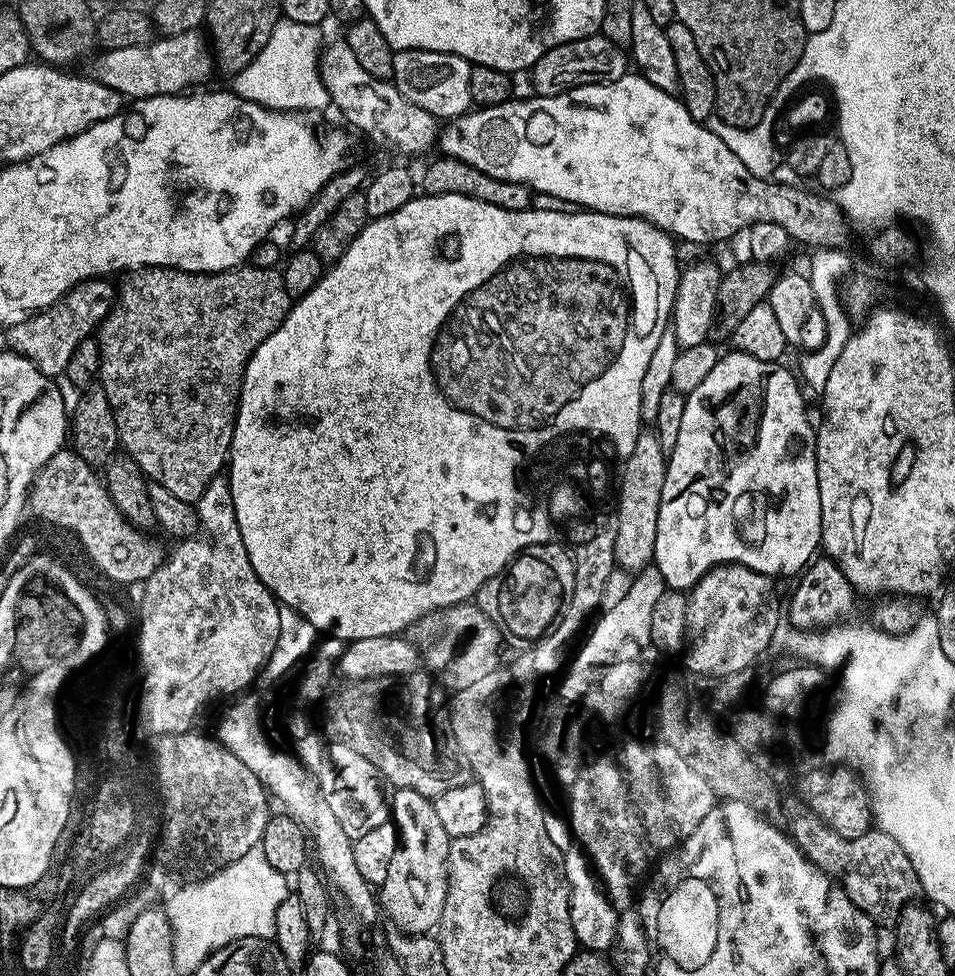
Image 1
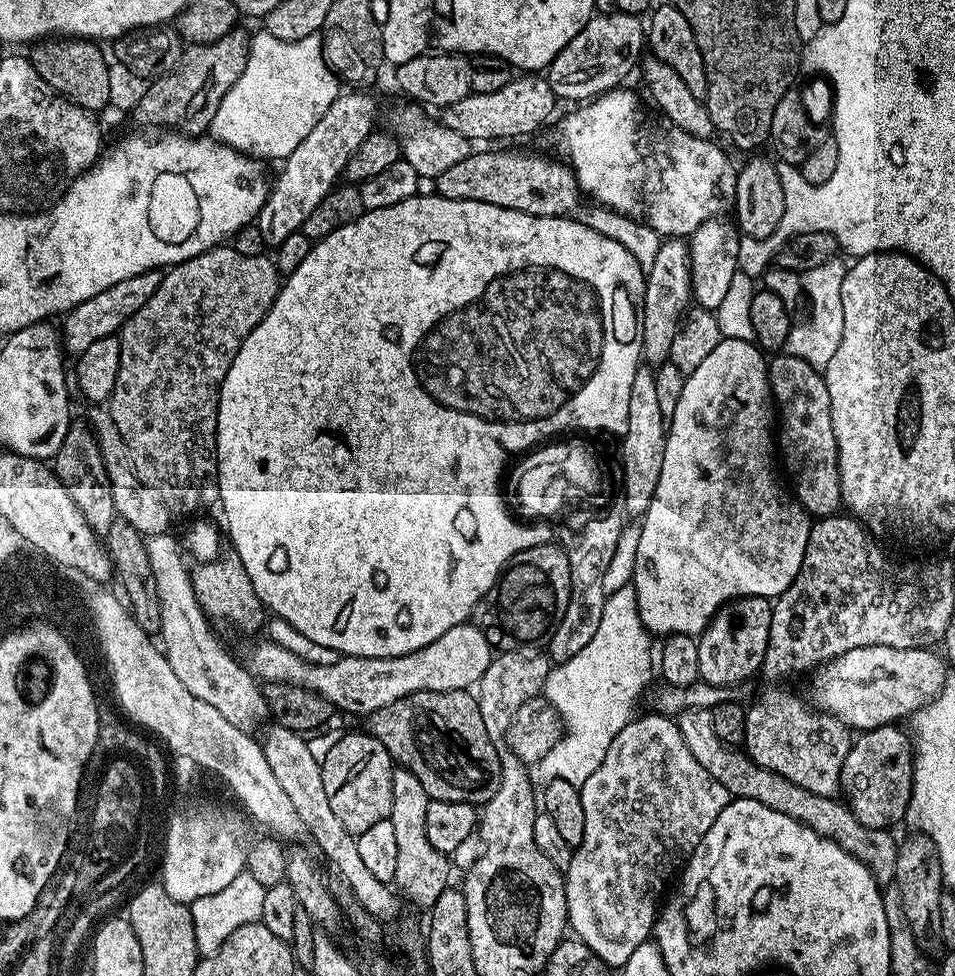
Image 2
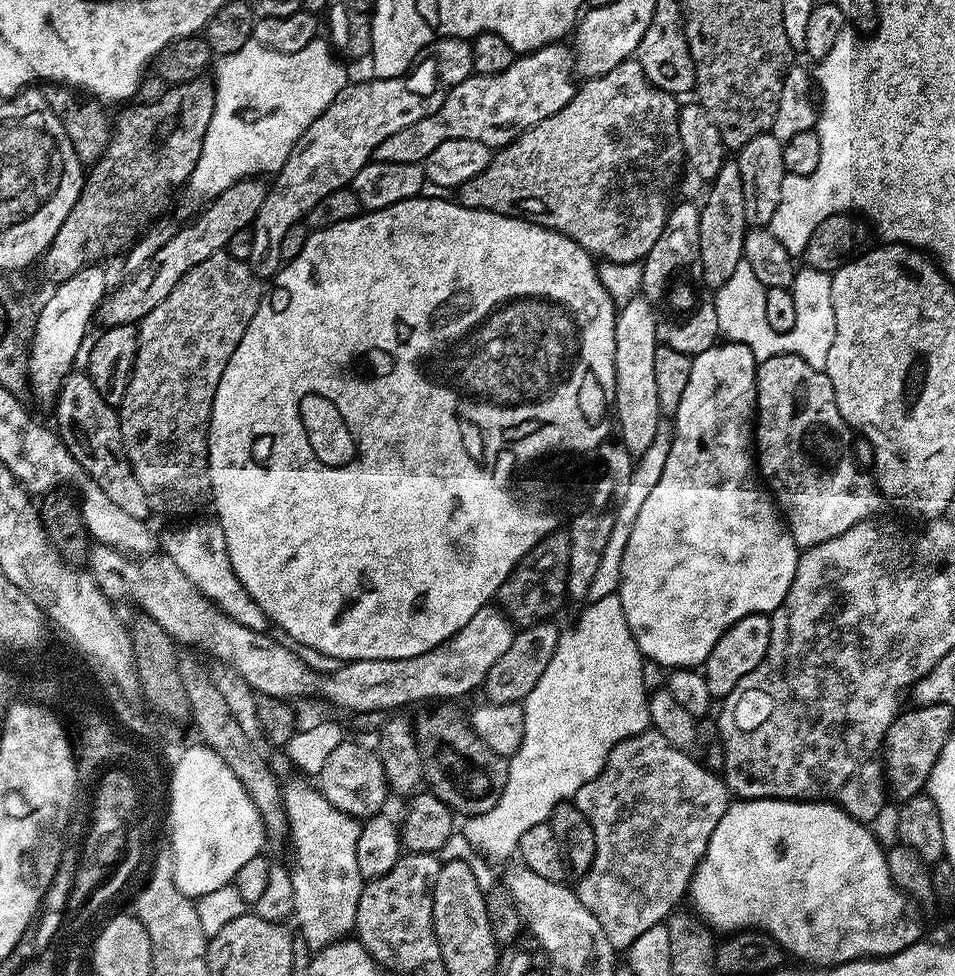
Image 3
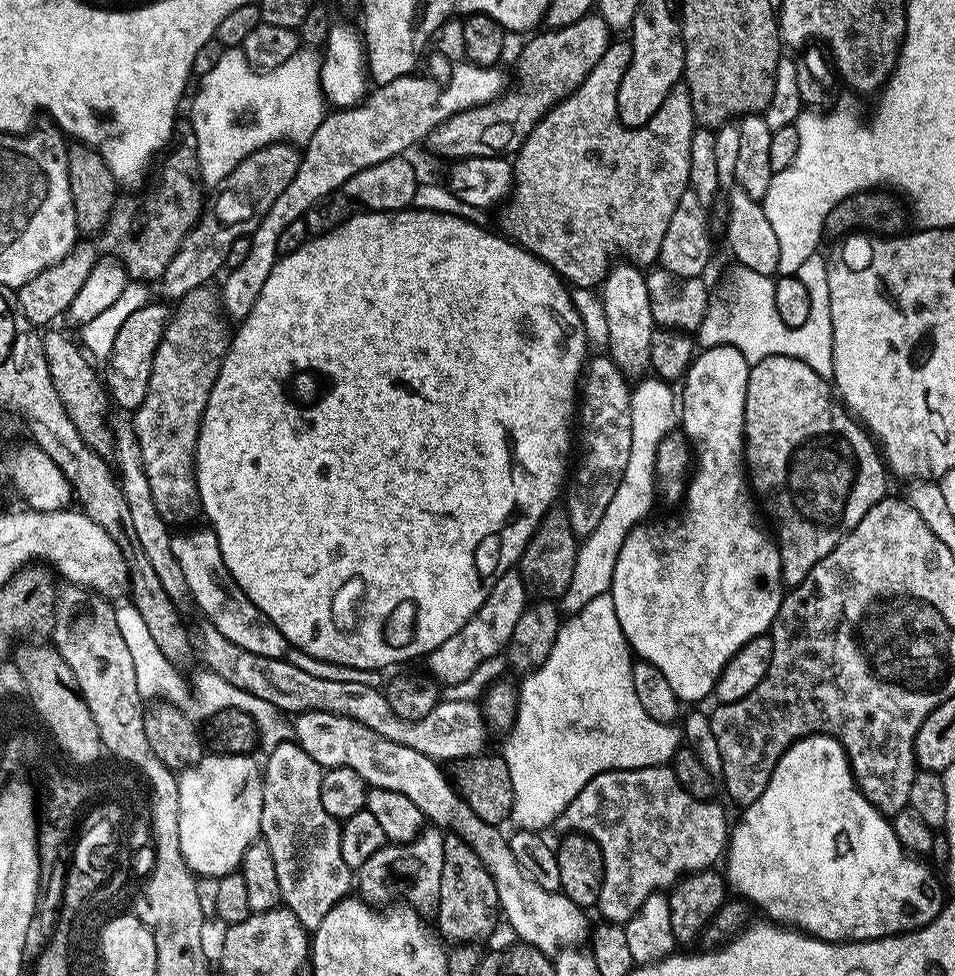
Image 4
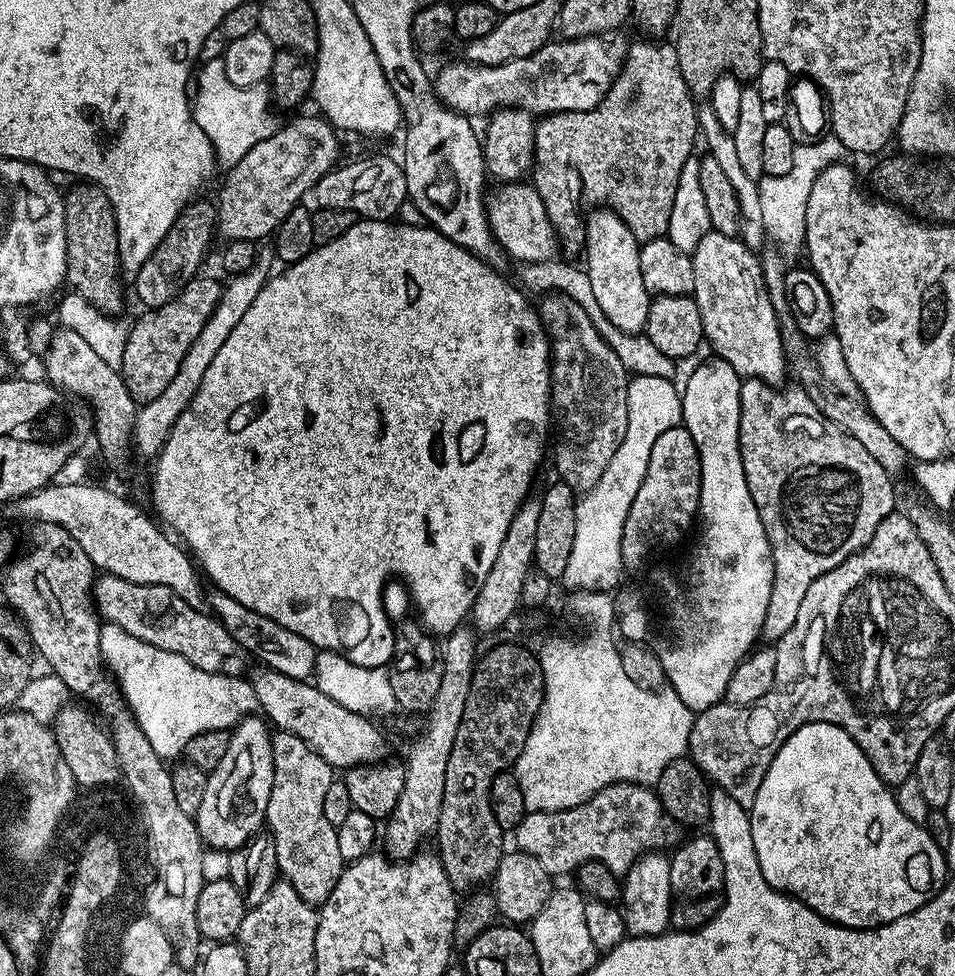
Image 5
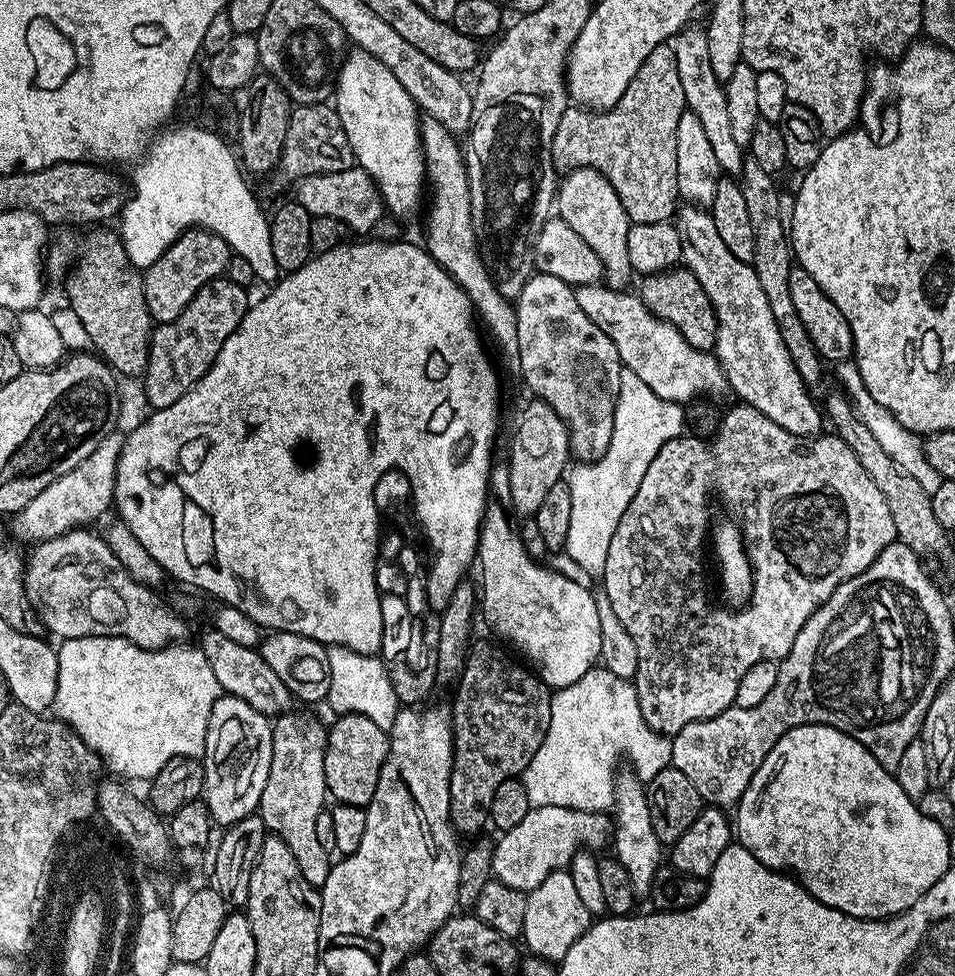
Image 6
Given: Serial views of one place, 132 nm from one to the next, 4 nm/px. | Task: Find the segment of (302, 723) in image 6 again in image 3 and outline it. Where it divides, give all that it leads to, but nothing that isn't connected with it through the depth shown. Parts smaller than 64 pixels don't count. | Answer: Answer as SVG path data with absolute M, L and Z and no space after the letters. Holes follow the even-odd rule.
M285 779L282 795L284 813L288 816L287 839L292 840L290 871L294 882L295 931L298 936L300 931L299 939L315 954L335 940L345 939L355 929L358 898L366 877L358 870L356 849L361 821L335 808L315 783L304 780Z

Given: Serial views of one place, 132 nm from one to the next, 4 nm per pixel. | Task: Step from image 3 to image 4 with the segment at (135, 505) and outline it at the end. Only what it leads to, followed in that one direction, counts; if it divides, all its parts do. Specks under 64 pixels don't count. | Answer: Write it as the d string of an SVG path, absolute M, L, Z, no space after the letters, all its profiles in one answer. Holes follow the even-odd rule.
M47 329L42 338L42 352L44 354L44 369L53 379L54 390L58 392L58 398L66 407L70 420L77 426L82 440L91 446L93 452L108 456L115 451L115 435L111 425L105 418L106 408L110 406L107 391L102 383L99 373L92 368L92 363L87 355L62 332Z

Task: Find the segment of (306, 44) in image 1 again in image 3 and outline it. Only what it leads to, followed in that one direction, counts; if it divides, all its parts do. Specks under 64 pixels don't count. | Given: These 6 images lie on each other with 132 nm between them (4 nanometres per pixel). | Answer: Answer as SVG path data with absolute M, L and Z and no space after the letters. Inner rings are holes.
M324 38L312 40L310 46L302 46L302 50L294 54L270 50L257 40L250 39L246 46L242 46L242 50L234 50L234 54L219 57L215 65L216 76L214 75L214 118L210 118L210 126L202 142L202 154L194 166L192 177L182 189L185 202L204 206L239 180L260 178L265 175L263 172L279 172L286 158L290 158L292 147L300 141L302 134L350 82L347 70L339 62L341 63L334 55L331 43Z

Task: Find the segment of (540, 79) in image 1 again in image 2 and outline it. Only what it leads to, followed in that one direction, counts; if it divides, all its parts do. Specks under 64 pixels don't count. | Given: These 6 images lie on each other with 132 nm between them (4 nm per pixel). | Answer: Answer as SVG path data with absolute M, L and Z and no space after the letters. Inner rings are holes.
M617 11L593 15L590 22L566 42L566 46L552 59L546 69L550 90L561 101L586 102L612 88L619 87L641 59L646 44L643 21L634 15Z

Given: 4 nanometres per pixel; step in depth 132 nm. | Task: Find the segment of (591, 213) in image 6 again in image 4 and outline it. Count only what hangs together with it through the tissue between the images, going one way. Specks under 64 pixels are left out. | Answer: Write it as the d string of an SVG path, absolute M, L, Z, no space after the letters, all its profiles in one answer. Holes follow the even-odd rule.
M616 262L608 269L608 276L602 285L606 327L609 330L606 352L628 378L643 377L650 358L650 334L654 325L650 314L650 294L646 290L644 277L645 273L637 265L631 262Z

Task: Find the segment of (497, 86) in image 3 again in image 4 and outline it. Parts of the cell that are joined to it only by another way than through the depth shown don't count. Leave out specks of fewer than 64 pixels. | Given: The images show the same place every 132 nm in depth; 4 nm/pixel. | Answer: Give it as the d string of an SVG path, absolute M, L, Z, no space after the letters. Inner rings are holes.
M589 14L587 16L584 16L580 19L578 19L578 22L573 22L570 25L562 26L561 28L553 28L551 30L544 30L544 33L542 33L541 36L536 36L536 37L535 36L536 35L533 35L531 38L528 38L528 39L533 38L533 40L526 41L524 44L524 49L522 49L520 52L520 84L522 87L524 87L524 89L522 89L521 92L512 92L513 90L505 91L504 95L500 96L496 100L491 100L489 102L489 104L483 104L482 106L474 106L470 110L462 110L461 112L459 112L458 114L454 114L450 118L446 118L446 122L442 122L438 126L434 126L434 130L430 130L430 134L428 135L428 137L426 137L426 145L428 144L429 150L432 151L434 155L436 155L436 156L449 156L449 158L450 158L449 161L455 162L457 160L465 160L467 156L502 156L502 157L507 157L509 154L515 154L515 153L519 152L520 147L524 144L525 138L527 138L527 136L529 136L529 134L532 133L536 123L539 122L540 119L542 119L543 116L546 115L546 113L550 109L552 109L552 107L554 107L554 105L559 104L560 101L566 99L568 97L568 95L570 95L570 93L572 93L574 91L574 89L577 88L577 86L579 86L579 84L584 79L587 78L587 76L590 74L590 70L594 70L594 66L598 66L598 58L602 58L602 54L606 54L606 50L608 49L608 45L611 44L614 39L614 32L611 28L608 27L607 22L604 21L603 18L599 14Z

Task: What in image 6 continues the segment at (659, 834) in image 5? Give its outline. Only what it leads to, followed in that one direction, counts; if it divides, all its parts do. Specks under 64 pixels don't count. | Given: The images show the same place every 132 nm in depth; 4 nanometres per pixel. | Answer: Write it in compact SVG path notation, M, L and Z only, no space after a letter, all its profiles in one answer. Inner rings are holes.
M566 806L532 807L518 826L499 838L492 850L492 875L500 883L527 894L552 872L567 869L581 849L609 847L614 840L614 820L608 812L583 812Z

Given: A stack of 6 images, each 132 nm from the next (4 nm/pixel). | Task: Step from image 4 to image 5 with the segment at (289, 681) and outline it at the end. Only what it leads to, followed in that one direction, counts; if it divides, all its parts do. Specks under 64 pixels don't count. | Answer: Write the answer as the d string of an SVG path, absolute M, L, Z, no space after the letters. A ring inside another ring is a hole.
M101 575L94 584L94 607L101 621L126 630L134 638L186 658L198 670L239 677L246 652L227 633L224 625L207 611L182 602L174 590L153 584L126 582L117 576Z

